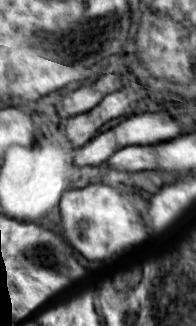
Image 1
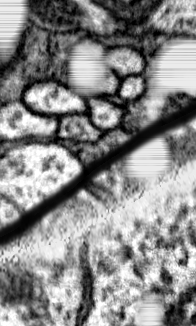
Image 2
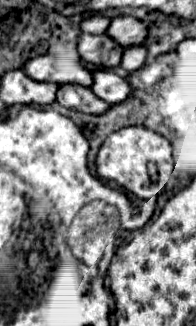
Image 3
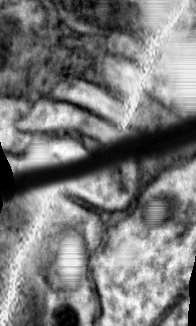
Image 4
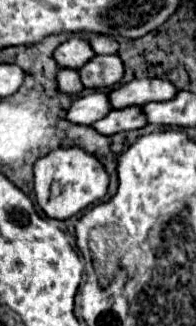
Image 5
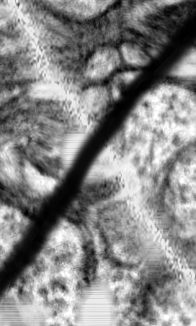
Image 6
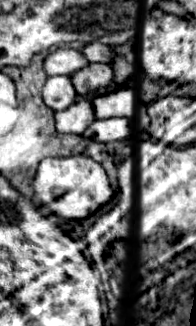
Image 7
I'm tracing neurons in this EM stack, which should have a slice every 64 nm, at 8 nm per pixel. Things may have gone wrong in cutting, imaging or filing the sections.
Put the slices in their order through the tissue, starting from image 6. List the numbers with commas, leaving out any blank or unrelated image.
6, 2, 3, 5, 4, 1, 7

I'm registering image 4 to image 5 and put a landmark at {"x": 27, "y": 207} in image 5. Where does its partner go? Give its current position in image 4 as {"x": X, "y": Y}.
{"x": 144, "y": 200}

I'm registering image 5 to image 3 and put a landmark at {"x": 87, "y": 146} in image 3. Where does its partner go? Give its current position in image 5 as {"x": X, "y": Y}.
{"x": 123, "y": 165}

